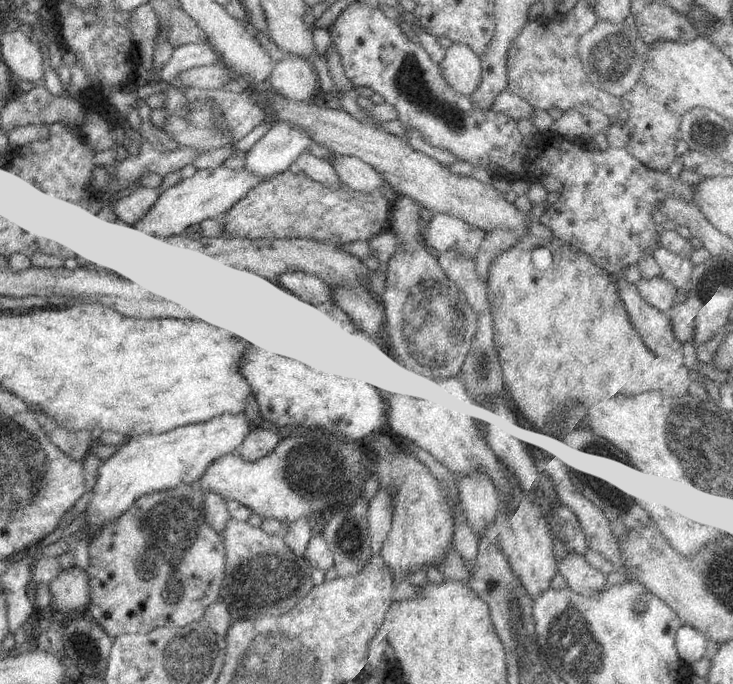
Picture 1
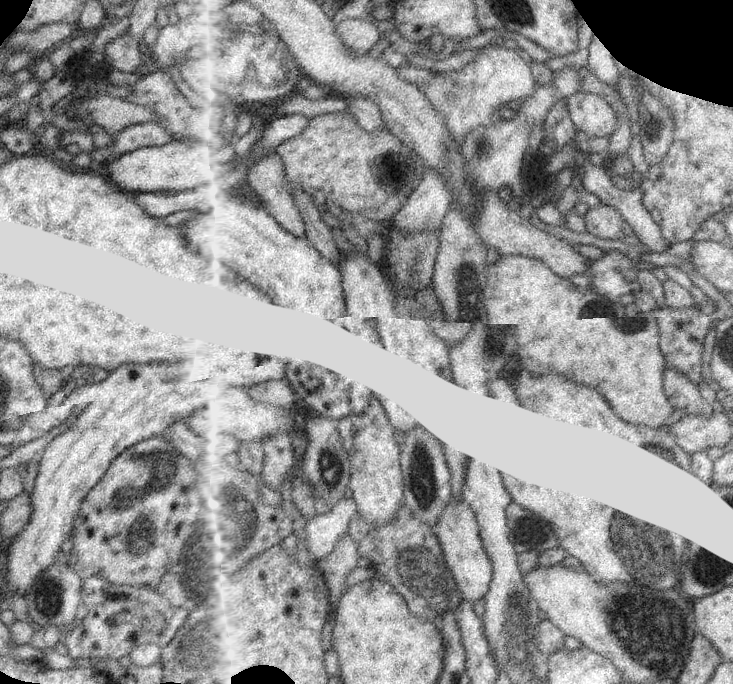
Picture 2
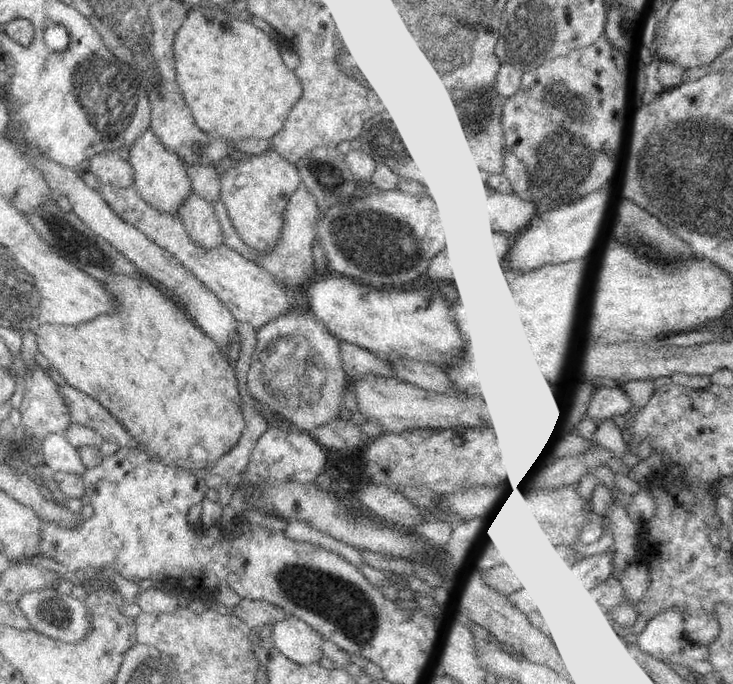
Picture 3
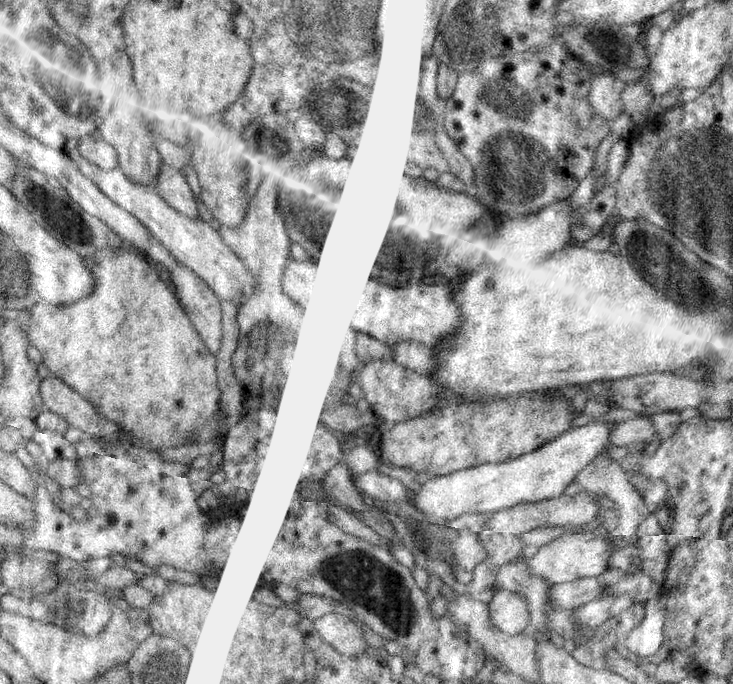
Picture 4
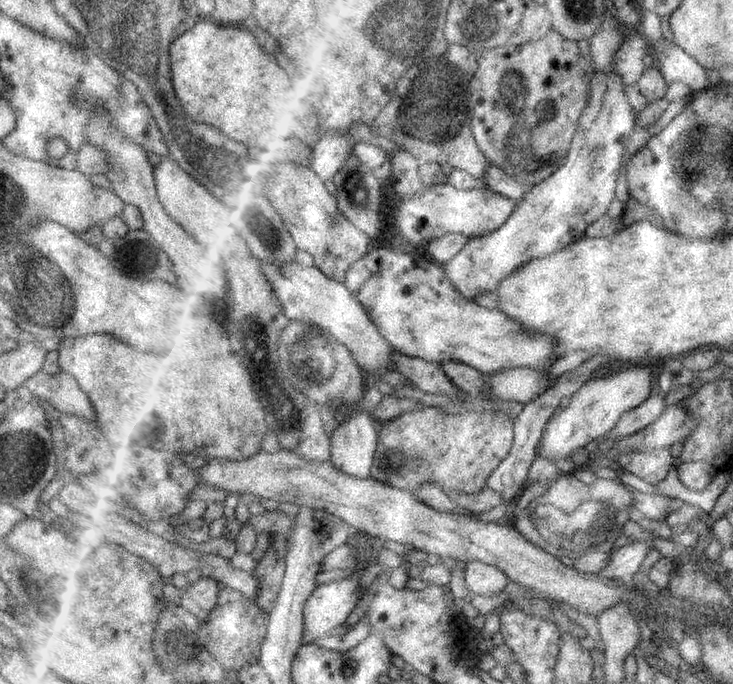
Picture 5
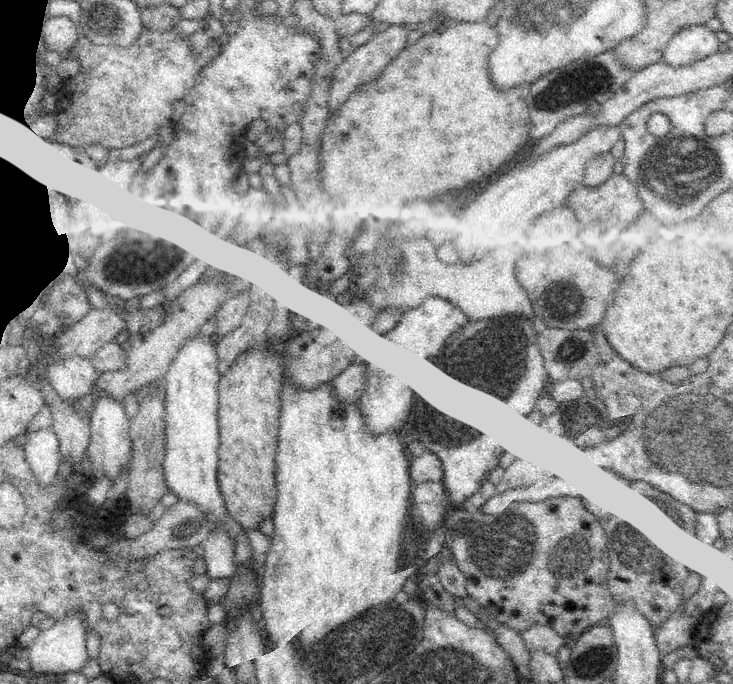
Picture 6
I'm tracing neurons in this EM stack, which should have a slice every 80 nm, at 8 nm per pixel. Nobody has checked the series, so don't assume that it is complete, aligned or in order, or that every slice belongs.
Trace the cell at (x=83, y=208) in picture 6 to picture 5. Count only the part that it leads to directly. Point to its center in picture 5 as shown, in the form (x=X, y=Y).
(x=329, y=606)

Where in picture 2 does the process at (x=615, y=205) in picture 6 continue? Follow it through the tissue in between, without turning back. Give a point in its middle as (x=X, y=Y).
(x=456, y=529)

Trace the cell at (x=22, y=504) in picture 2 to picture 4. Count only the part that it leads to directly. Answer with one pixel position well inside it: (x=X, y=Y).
(x=605, y=98)

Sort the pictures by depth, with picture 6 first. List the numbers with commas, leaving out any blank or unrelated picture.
6, 4, 3, 1, 5, 2

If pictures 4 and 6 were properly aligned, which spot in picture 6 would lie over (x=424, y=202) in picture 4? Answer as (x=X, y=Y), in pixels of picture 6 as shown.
(x=471, y=463)

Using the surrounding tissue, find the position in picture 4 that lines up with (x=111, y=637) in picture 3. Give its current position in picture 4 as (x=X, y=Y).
(x=127, y=627)

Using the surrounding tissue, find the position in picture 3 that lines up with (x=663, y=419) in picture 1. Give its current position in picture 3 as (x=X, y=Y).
(x=52, y=307)

